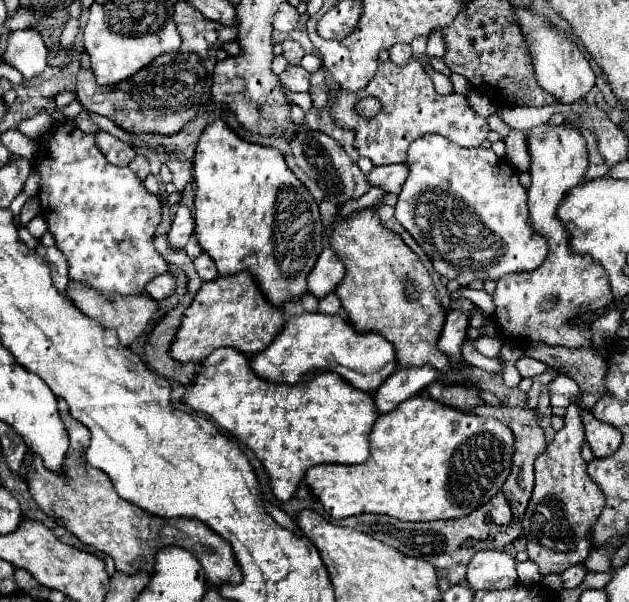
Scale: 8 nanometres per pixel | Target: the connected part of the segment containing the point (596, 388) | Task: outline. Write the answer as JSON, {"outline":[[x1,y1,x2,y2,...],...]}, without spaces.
{"outline":[[524,343,524,353,528,357,540,359,546,365,560,363,560,375,568,375,582,389,580,405,590,409,604,393,604,377,608,363,596,353,594,347,588,349,566,349,566,347,548,347,542,343]]}

